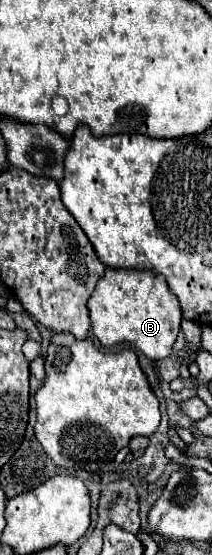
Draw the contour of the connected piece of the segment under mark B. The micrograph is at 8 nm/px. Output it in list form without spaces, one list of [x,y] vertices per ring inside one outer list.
[[[107,269],[87,301],[91,329],[103,347],[131,343],[149,359],[163,359],[179,333],[181,307],[169,291],[165,277],[145,269]]]

